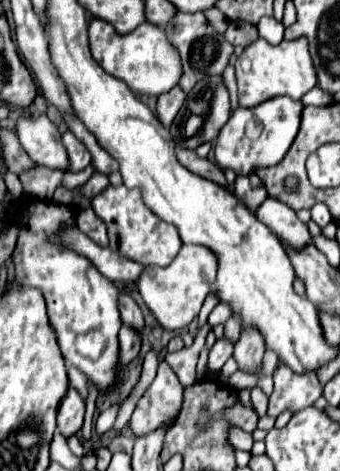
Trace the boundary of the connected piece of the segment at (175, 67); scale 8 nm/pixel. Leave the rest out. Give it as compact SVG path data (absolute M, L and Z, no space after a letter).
M93 18L89 24L89 44L97 64L111 76L123 80L135 94L159 96L169 92L181 80L181 58L177 56L177 48L169 44L161 26L143 22L129 34L117 34L109 22Z

